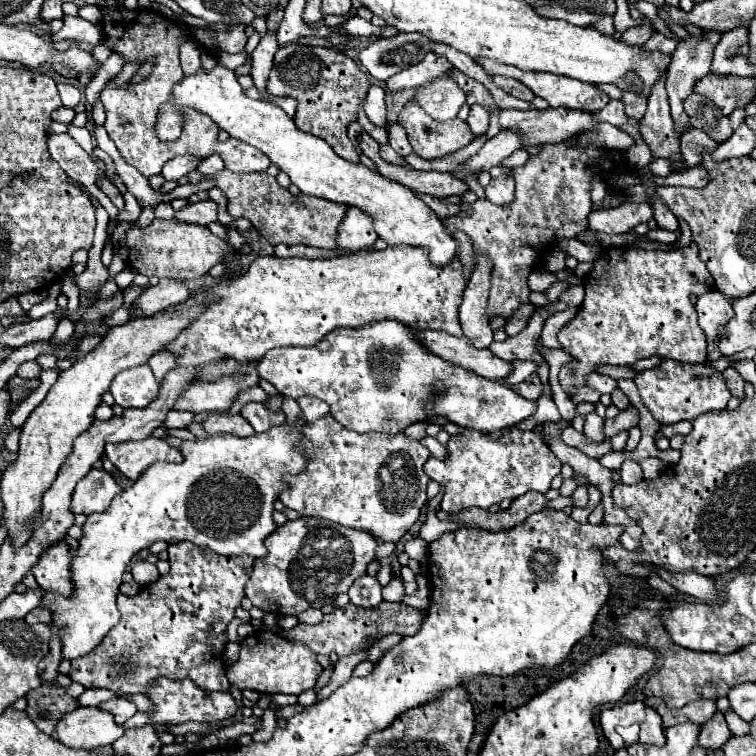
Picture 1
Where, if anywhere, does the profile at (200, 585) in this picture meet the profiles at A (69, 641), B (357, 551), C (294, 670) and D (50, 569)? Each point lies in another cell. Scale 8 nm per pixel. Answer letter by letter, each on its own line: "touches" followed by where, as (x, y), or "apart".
A: touches (209, 551)
B: touches (249, 579)
C: touches (227, 677)
D: apart

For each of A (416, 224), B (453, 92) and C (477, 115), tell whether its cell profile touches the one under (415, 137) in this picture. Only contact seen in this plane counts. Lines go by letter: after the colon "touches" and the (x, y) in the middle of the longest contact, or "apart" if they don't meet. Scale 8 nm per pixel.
A: apart
B: touches (430, 115)
C: touches (469, 128)

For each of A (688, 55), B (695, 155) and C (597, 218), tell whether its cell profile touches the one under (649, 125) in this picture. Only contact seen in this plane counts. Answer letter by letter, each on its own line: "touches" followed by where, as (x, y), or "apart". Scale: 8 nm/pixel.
A: touches (668, 98)
B: touches (679, 151)
C: apart

